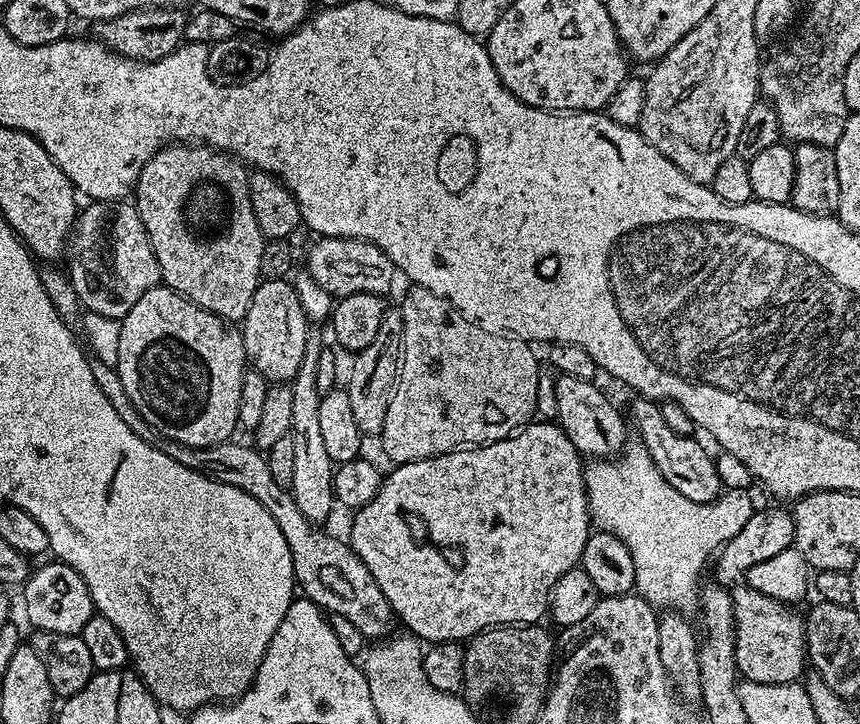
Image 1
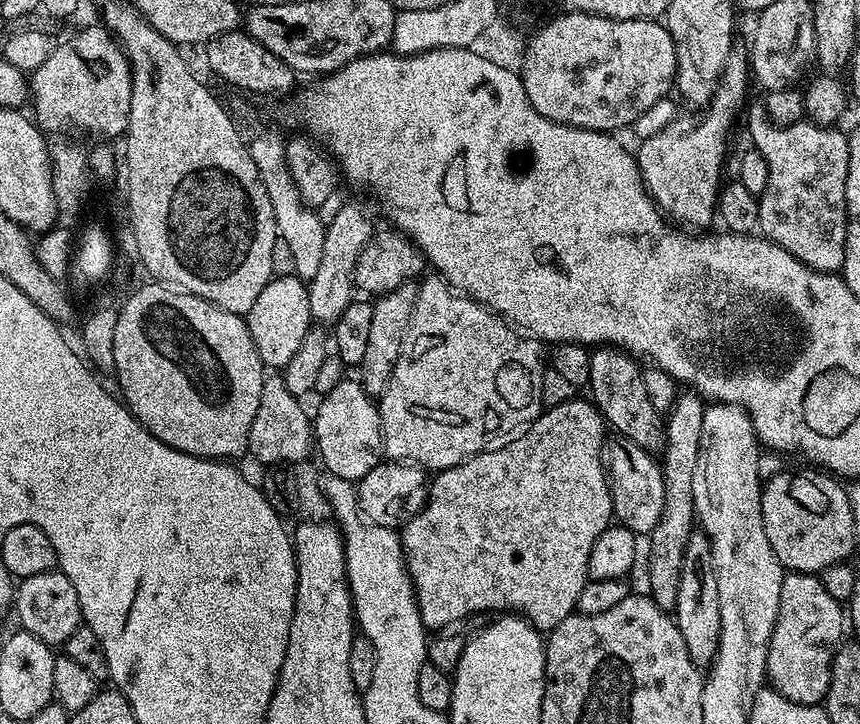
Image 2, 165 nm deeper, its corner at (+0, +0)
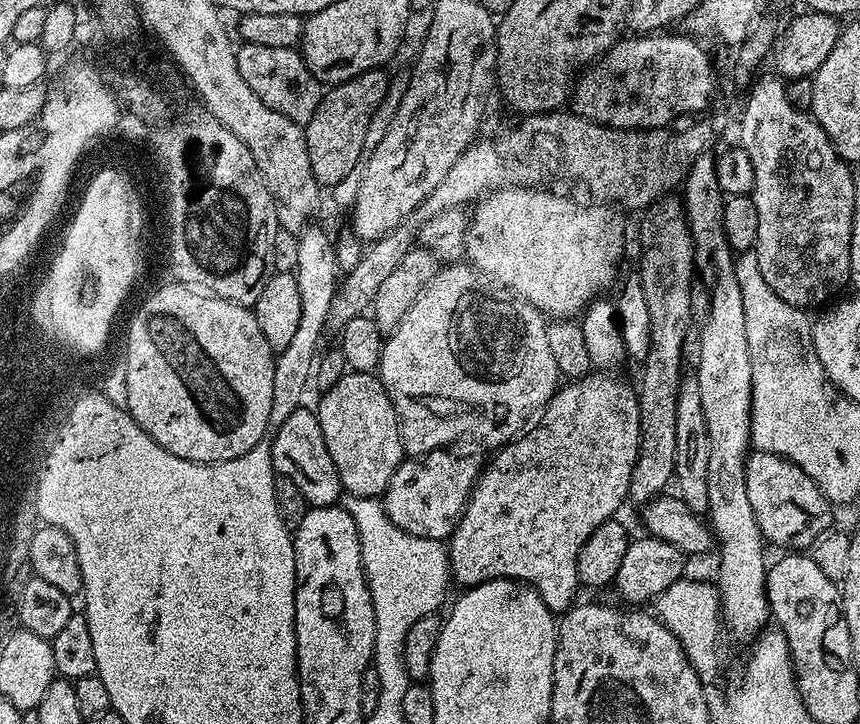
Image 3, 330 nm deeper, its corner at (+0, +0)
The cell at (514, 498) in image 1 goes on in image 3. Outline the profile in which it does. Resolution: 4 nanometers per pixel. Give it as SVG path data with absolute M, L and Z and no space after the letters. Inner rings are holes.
M596 370L580 380L574 380L557 387L556 393L552 395L547 406L542 409L542 415L539 419L527 431L517 436L515 440L503 445L497 451L500 453L489 462L488 468L486 464L486 467L480 473L479 480L472 487L472 498L465 506L464 513L460 516L456 527L453 528L450 543L447 545L448 559L455 583L464 584L463 586L475 586L491 580L515 580L533 588L544 599L546 606L553 614L563 614L573 607L574 601L577 599L577 597L575 598L576 588L581 587L578 578L578 554L582 554L582 546L586 546L586 538L590 538L590 534L594 534L594 530L598 530L598 526L602 526L608 520L613 519L617 515L616 511L623 504L626 504L630 474L634 470L634 462L638 458L640 398L633 385L631 388L622 377L616 375L620 374L609 374L607 371Z

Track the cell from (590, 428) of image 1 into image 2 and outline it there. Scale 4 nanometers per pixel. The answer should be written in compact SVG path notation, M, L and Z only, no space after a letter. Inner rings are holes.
M616 434L606 444L606 471L612 491L612 515L623 527L637 534L651 534L662 518L664 470L651 451L639 448L626 437Z

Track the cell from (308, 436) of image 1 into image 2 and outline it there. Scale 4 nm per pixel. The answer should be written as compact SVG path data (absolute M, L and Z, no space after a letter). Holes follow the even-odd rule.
M341 203L338 214L334 214L334 218L327 221L324 230L326 242L322 246L322 259L314 278L307 281L310 314L317 325L335 325L336 320L342 318L342 310L346 310L346 306L352 304L354 266L358 262L358 254L362 254L362 250L373 235L372 216L360 204Z

